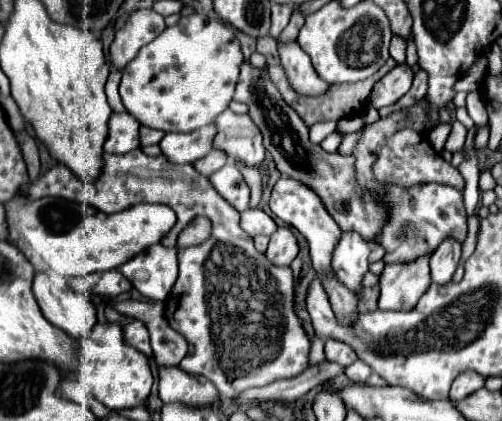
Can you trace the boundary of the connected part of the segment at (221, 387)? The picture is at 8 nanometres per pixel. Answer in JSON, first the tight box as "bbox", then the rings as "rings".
{"bbox":[25,149,309,399],"rings":[[[141,149],[125,155],[105,153],[105,169],[93,185],[85,185],[73,171],[65,165],[53,165],[45,175],[25,185],[31,199],[41,197],[63,197],[67,201],[91,205],[103,213],[119,213],[137,203],[165,203],[177,213],[177,225],[165,237],[165,247],[177,247],[179,233],[195,219],[207,217],[211,221],[211,237],[199,245],[177,249],[179,257],[179,279],[165,303],[165,317],[169,325],[179,331],[189,349],[179,369],[193,375],[207,377],[219,391],[223,399],[233,399],[251,387],[263,387],[277,379],[297,377],[305,367],[309,367],[309,339],[301,327],[299,317],[293,311],[295,289],[293,273],[289,267],[275,267],[253,247],[253,239],[239,225],[239,211],[231,207],[211,185],[211,181],[201,175],[193,165],[169,163],[165,155],[149,157]]]}

